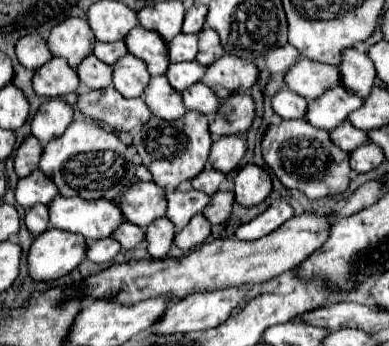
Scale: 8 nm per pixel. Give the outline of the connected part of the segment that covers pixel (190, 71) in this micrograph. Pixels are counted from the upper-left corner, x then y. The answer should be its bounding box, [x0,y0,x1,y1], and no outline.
[167,61,205,91]

